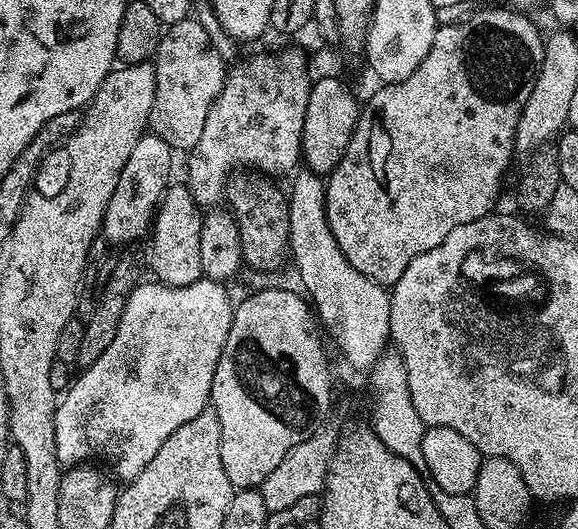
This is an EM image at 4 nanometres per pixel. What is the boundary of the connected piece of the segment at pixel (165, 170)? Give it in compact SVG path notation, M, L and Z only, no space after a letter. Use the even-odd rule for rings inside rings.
M146 133L138 145L134 145L130 158L122 168L122 177L118 177L118 185L114 185L114 197L110 197L110 205L106 205L102 235L109 244L136 243L143 235L145 238L149 234L160 199L170 185L168 174L172 171L172 158L172 147L157 135Z

